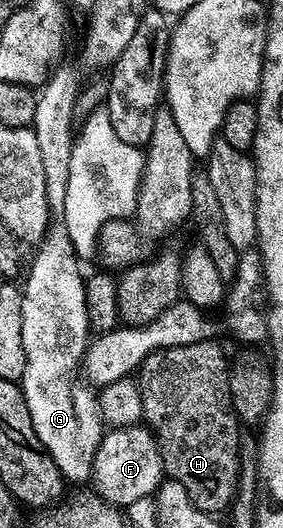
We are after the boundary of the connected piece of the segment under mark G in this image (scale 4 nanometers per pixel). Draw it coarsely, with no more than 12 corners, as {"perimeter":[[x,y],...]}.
{"perimeter":[[65,233],[38,246],[23,292],[21,386],[68,484],[105,434],[81,374],[85,275]]}

